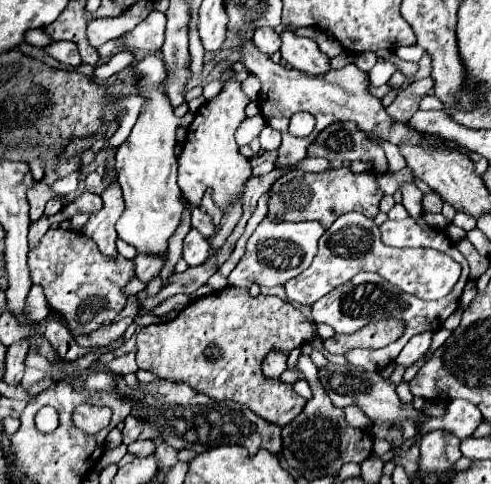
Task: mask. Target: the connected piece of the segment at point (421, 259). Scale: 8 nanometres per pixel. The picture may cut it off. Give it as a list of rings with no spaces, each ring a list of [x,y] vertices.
[[[348,212],[340,216],[330,226],[330,230],[324,232],[324,236],[320,238],[318,254],[314,256],[312,264],[302,274],[286,282],[284,286],[286,298],[290,302],[312,306],[324,294],[332,292],[340,284],[346,284],[362,270],[378,272],[400,290],[414,294],[422,300],[444,298],[454,288],[460,276],[460,266],[444,252],[438,252],[432,248],[390,248],[382,244],[380,230],[370,218]]]

